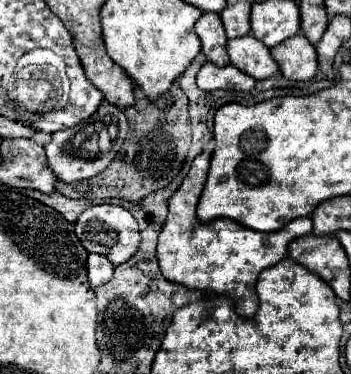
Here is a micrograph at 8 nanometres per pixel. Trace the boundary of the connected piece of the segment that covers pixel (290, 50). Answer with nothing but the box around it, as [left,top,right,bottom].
[270,33,318,81]

